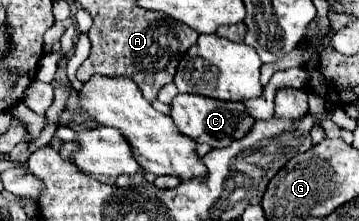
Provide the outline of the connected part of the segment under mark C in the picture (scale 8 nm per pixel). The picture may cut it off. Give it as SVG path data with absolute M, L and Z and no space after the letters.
M178 93L170 101L170 117L182 135L194 139L196 143L208 143L210 147L226 147L234 139L244 137L254 125L254 119L246 115L242 101L240 103L218 101L218 99L210 99L202 95L188 95L188 93Z

